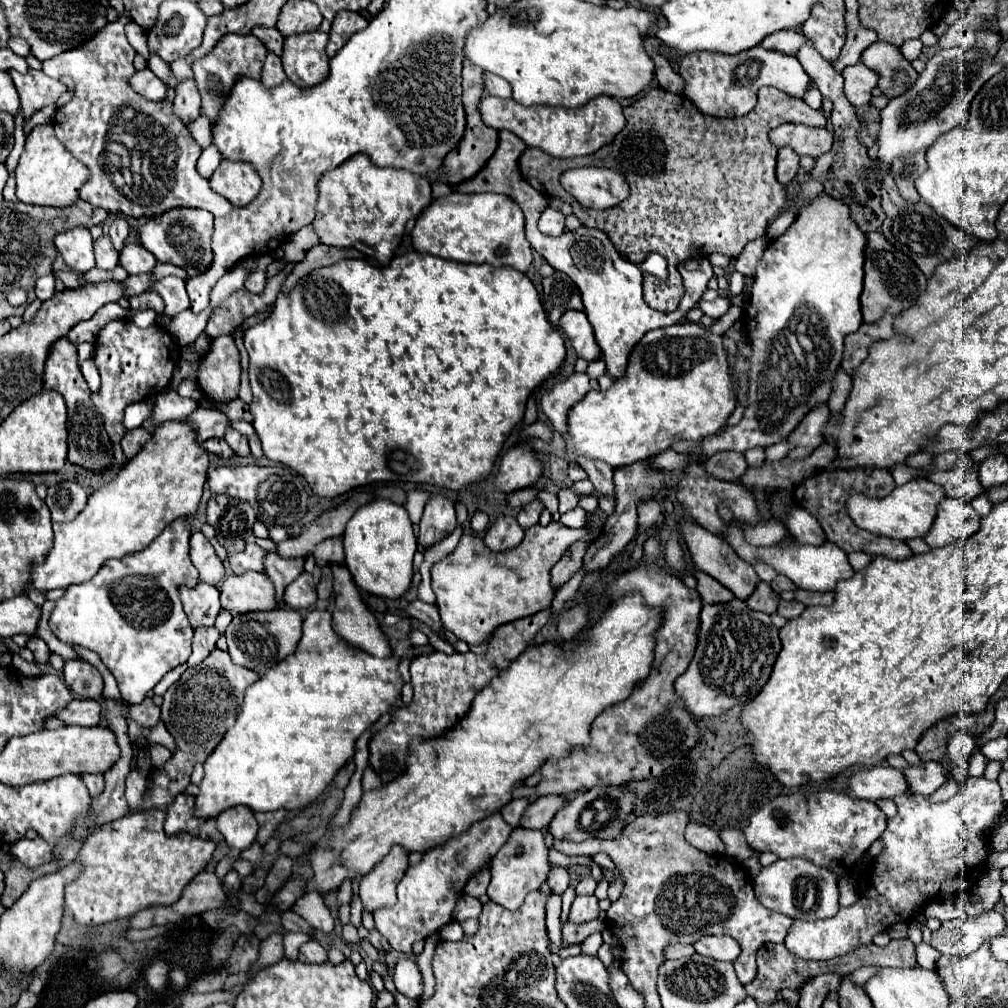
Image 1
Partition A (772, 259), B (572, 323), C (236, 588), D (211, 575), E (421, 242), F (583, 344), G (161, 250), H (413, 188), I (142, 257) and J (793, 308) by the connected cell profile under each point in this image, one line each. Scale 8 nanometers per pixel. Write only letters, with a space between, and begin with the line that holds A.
A J
B F
C
D
E
G
H
I

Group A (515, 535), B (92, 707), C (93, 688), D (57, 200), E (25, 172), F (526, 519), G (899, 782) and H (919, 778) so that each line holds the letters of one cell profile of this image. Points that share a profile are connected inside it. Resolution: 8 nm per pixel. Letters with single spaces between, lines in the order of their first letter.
A
B
C
D E
F
G
H

